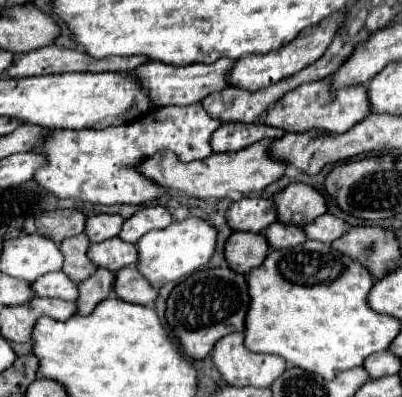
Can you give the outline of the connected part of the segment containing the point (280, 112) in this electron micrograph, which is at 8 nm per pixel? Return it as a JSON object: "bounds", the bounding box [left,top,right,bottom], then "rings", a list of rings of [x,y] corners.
{"bounds":[265,79,369,133],"rings":[[[329,79],[313,81],[289,91],[273,109],[267,111],[265,123],[281,127],[289,133],[305,133],[309,129],[325,129],[331,133],[343,133],[369,115],[369,101],[365,99],[365,87],[345,87],[345,91],[329,91]]]}

